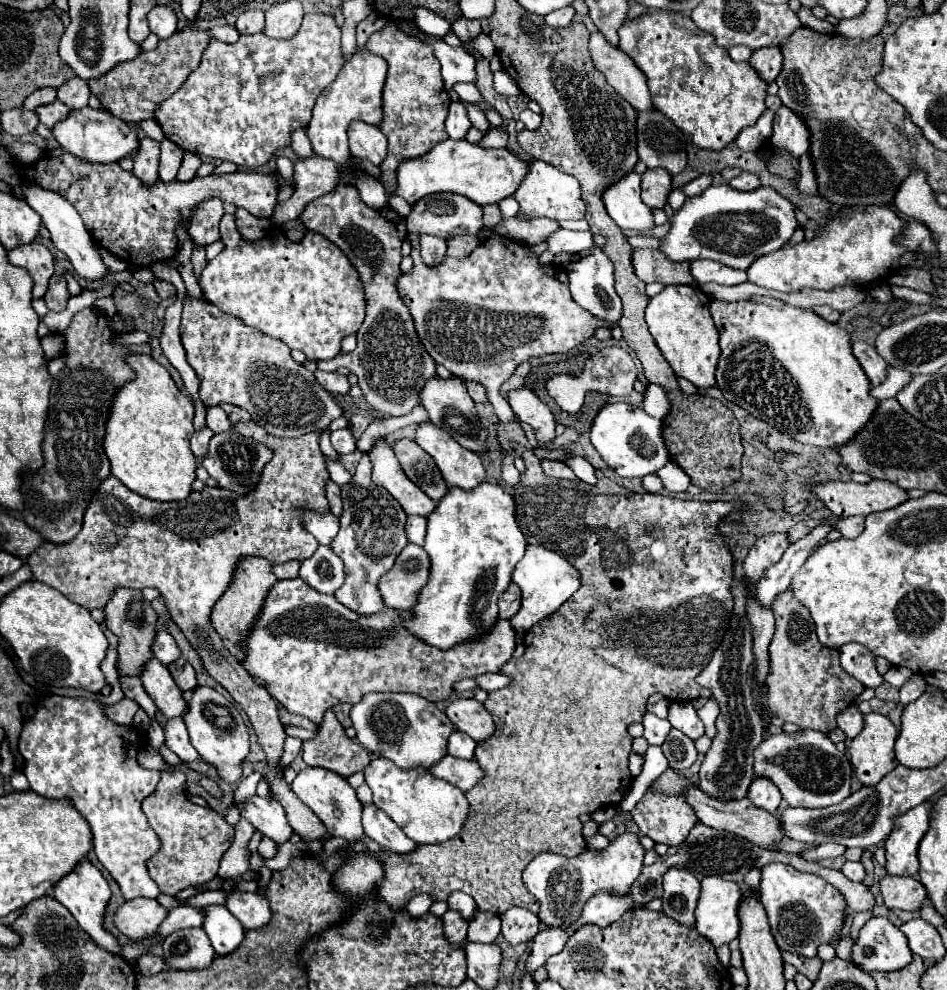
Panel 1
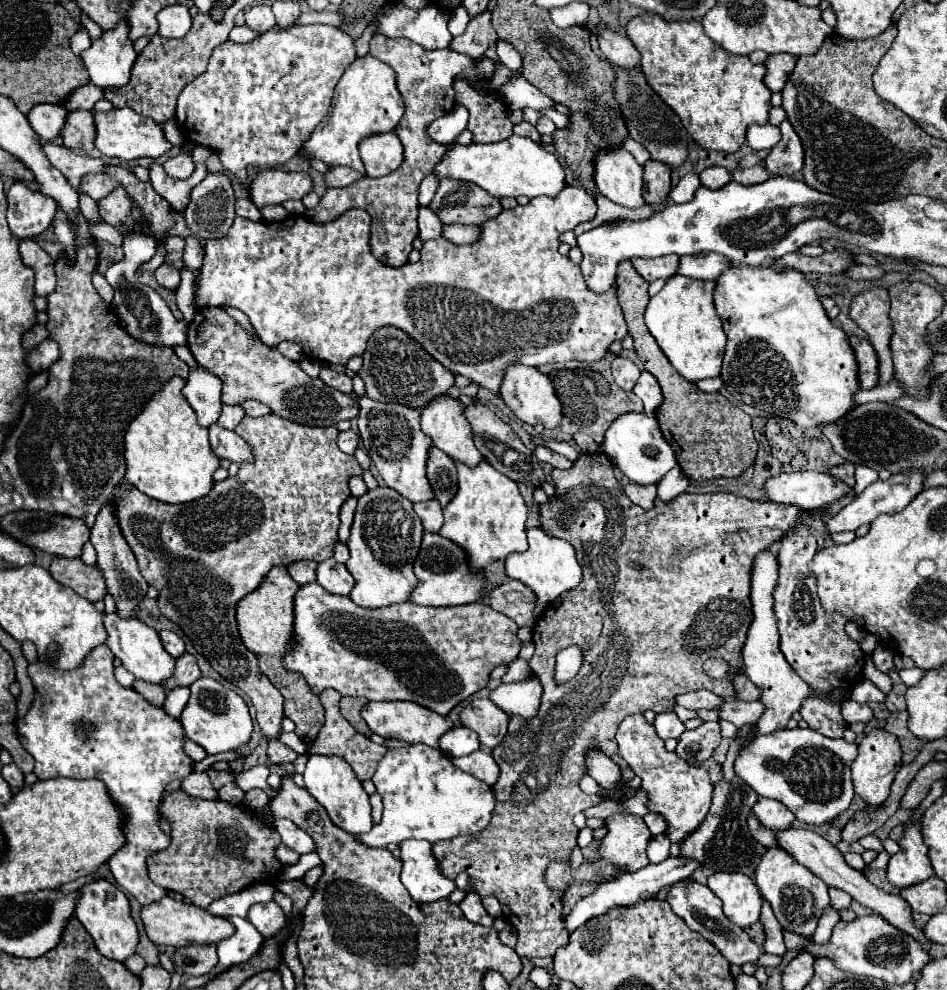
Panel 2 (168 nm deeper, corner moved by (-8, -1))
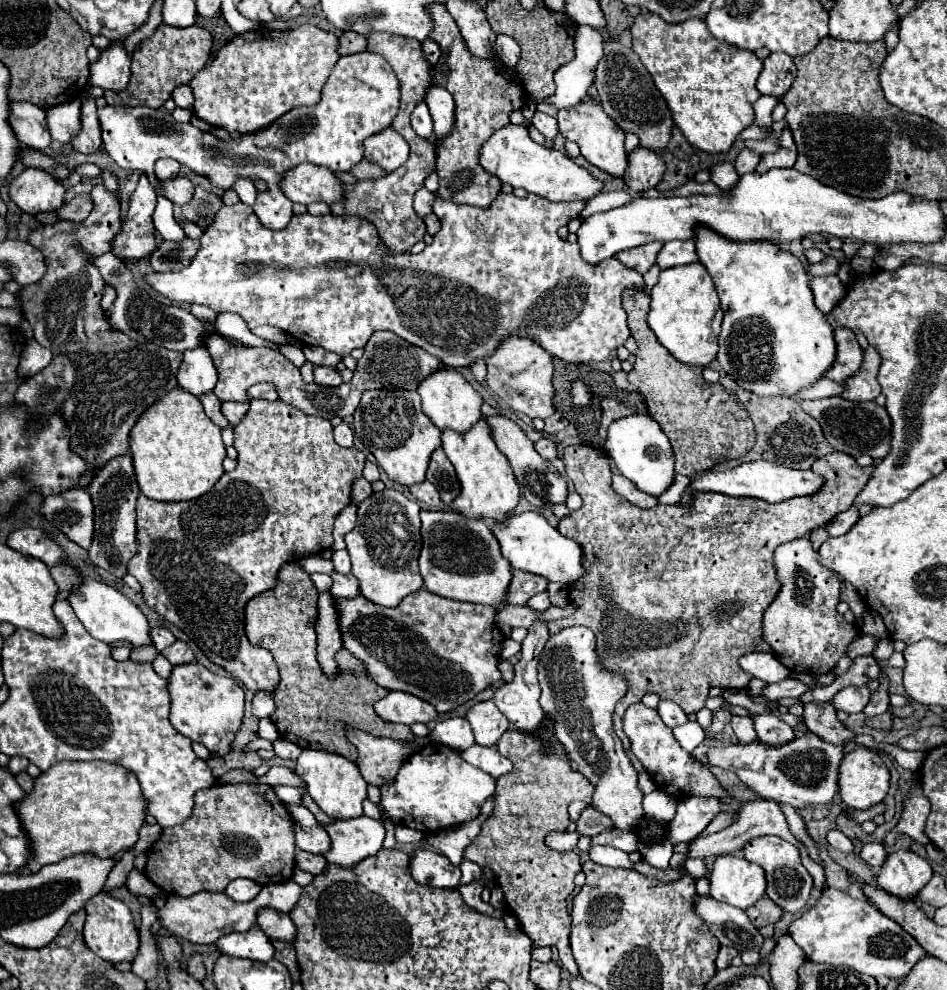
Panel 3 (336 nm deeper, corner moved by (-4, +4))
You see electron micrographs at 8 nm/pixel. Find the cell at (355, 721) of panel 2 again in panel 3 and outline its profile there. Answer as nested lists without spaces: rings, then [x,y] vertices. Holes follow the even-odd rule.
[[[288,562],[282,566],[280,570],[280,578],[278,578],[278,586],[268,590],[266,594],[260,594],[256,598],[252,598],[246,606],[246,636],[252,644],[268,648],[272,652],[272,656],[276,658],[276,664],[280,668],[280,684],[274,690],[274,702],[276,702],[276,710],[272,714],[272,722],[276,724],[278,732],[282,738],[292,740],[294,744],[298,744],[300,748],[312,748],[312,750],[328,750],[334,754],[340,754],[352,762],[356,762],[358,752],[356,746],[350,744],[350,740],[346,738],[346,728],[358,728],[364,730],[372,736],[380,736],[380,738],[392,738],[392,740],[400,740],[400,742],[412,742],[414,734],[410,730],[410,726],[406,724],[390,724],[386,720],[382,720],[378,714],[374,714],[374,704],[384,698],[388,694],[386,688],[378,686],[366,670],[366,664],[362,660],[356,660],[356,656],[352,656],[348,650],[340,650],[336,652],[336,664],[338,664],[338,676],[336,678],[328,678],[318,660],[316,660],[316,624],[318,618],[318,590],[312,584],[310,574],[300,566],[300,562]]]

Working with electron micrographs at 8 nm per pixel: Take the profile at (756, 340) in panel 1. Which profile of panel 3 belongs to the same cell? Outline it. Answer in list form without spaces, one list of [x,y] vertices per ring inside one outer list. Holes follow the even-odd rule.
[[[706,226],[694,230],[694,242],[698,260],[712,276],[724,310],[722,332],[718,338],[718,362],[724,372],[730,374],[740,388],[752,390],[754,394],[784,394],[788,398],[792,398],[800,388],[816,382],[824,370],[832,366],[832,358],[836,358],[836,342],[834,328],[826,316],[816,310],[804,264],[778,244],[766,240],[734,242]]]

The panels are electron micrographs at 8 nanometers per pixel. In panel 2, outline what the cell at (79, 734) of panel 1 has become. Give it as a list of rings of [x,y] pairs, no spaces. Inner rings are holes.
[[[106,645],[96,647],[96,651],[92,651],[86,663],[82,663],[76,671],[56,671],[54,667],[36,661],[28,665],[28,673],[36,689],[36,699],[30,711],[18,721],[18,735],[24,749],[36,761],[36,777],[40,781],[54,777],[102,781],[110,799],[124,815],[122,831],[126,843],[108,859],[108,867],[116,883],[124,891],[134,895],[140,905],[162,899],[164,895],[168,895],[168,891],[150,881],[146,859],[158,851],[164,851],[170,845],[168,833],[160,829],[158,819],[158,803],[166,785],[192,773],[192,759],[182,751],[184,729],[180,727],[180,721],[168,717],[162,707],[152,707],[150,703],[144,703],[144,699],[134,689],[126,689],[116,683],[112,673],[112,651]]]

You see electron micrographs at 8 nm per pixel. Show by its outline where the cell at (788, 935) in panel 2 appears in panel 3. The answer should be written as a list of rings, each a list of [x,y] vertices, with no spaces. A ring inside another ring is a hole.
[[[762,896],[754,906],[746,910],[746,914],[756,928],[762,928],[762,926],[778,922],[782,916],[782,908],[776,906],[768,896]]]

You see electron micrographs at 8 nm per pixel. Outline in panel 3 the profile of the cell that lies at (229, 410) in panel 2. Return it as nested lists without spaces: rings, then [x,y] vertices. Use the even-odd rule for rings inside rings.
[[[224,402],[222,404],[222,414],[228,418],[230,424],[236,426],[246,416],[248,408],[250,408],[248,402]]]

